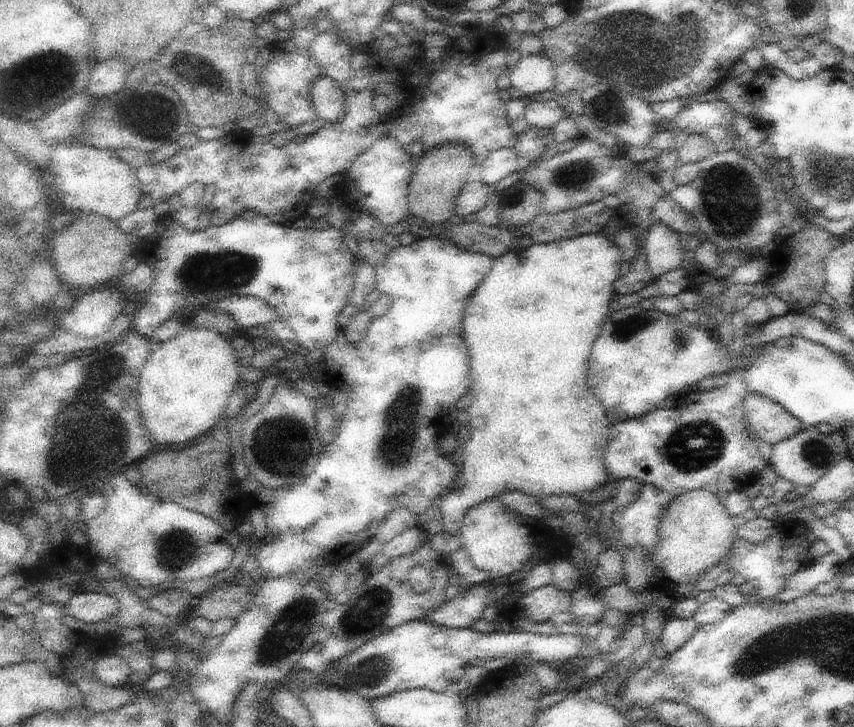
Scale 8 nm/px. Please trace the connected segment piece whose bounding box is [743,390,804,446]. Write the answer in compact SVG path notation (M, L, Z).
M747 390L744 396L743 410L749 426L758 440L769 445L799 434L804 424L800 423L790 412L768 396Z

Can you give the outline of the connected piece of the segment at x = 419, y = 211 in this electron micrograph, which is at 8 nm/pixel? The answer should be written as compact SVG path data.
M446 142L432 149L424 149L417 161L418 169L411 176L407 197L410 216L414 216L415 222L424 226L437 226L450 221L455 216L456 200L476 164L471 148Z

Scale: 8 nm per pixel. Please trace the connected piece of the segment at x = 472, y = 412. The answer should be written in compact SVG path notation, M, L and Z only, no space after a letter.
M602 232L581 235L574 239L550 245L532 242L525 248L522 254L522 262L512 251L506 252L496 259L490 273L467 301L464 320L462 320L462 326L464 326L462 334L464 334L464 340L466 340L466 346L470 350L470 358L472 358L470 368L472 368L471 386L474 400L466 410L471 422L468 426L470 440L462 447L463 470L461 473L464 475L464 485L462 488L454 489L451 494L442 498L441 502L444 533L459 534L465 515L470 508L503 494L505 491L519 491L536 499L557 494L582 497L587 496L599 487L611 484L611 478L608 475L604 461L611 426L604 406L589 386L588 368L592 348L598 336L600 336L602 326L604 326L604 322L606 322L610 313L608 304L612 302L614 282L618 279L622 265L624 265L623 253L620 248L615 244L615 240L608 240Z

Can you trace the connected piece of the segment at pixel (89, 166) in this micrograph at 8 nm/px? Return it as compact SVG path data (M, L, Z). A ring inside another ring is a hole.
M84 144L59 145L54 154L54 170L62 182L62 200L68 210L88 210L120 223L128 214L139 208L141 185L137 170L116 155L116 151L96 149Z

